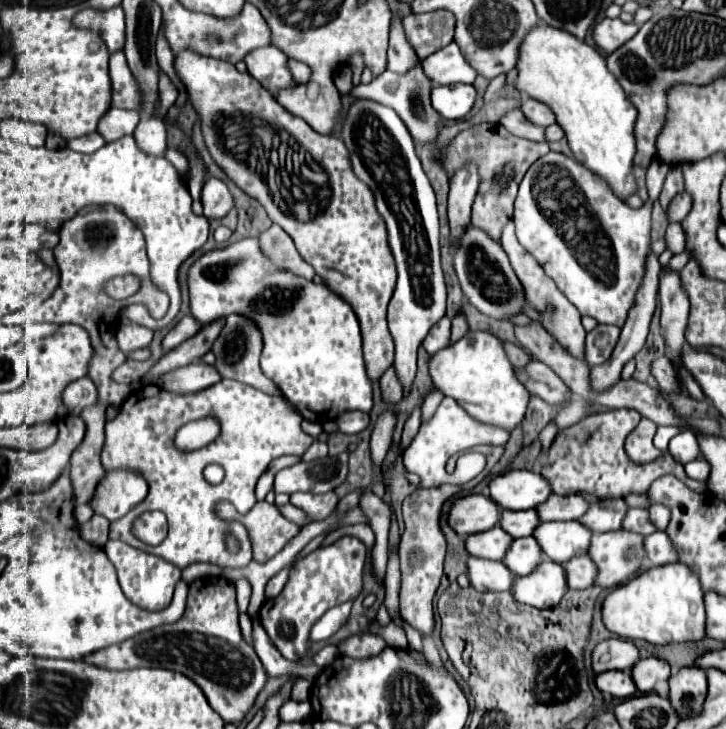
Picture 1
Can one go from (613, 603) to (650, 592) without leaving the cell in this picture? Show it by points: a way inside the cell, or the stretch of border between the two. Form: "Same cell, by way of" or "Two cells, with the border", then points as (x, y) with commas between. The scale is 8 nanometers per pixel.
Same cell, by way of (631, 600)

